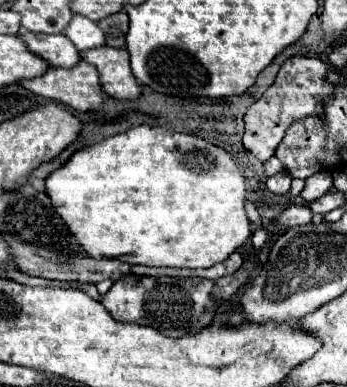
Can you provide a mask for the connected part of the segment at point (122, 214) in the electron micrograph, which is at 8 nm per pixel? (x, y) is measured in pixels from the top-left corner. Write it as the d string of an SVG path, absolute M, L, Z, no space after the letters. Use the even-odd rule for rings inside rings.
M137 126L137 128L131 128L123 134L105 138L97 144L91 144L91 146L75 152L65 166L61 166L59 170L55 170L53 174L47 176L45 188L47 188L47 194L49 194L55 210L59 212L59 216L69 226L75 240L87 250L87 254L91 254L97 260L99 258L119 258L127 264L141 264L141 266L211 268L213 264L227 260L233 252L237 252L241 246L245 246L245 242L251 238L251 222L249 222L247 212L245 212L247 180L241 172L241 166L235 162L235 158L227 150L223 150L223 148L219 148L219 146L215 146L203 138L177 134L177 132L171 132L167 128L159 128L159 126Z

